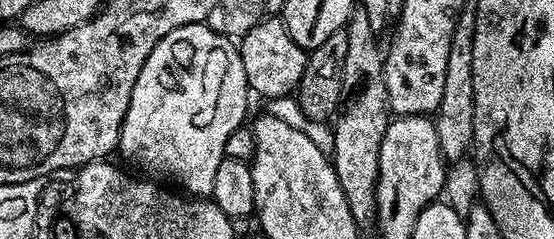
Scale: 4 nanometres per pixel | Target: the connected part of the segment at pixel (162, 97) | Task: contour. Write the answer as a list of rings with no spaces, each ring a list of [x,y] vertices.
[[[205,24],[179,26],[179,30],[171,30],[167,38],[158,42],[143,70],[139,70],[135,90],[131,90],[131,102],[123,118],[121,136],[117,139],[119,153],[135,167],[142,168],[137,170],[146,177],[174,180],[178,184],[174,185],[182,193],[194,198],[212,197],[215,170],[219,170],[219,162],[226,157],[225,147],[227,138],[231,138],[231,130],[246,123],[249,96],[251,89],[243,74],[238,45],[230,37],[220,36]]]

